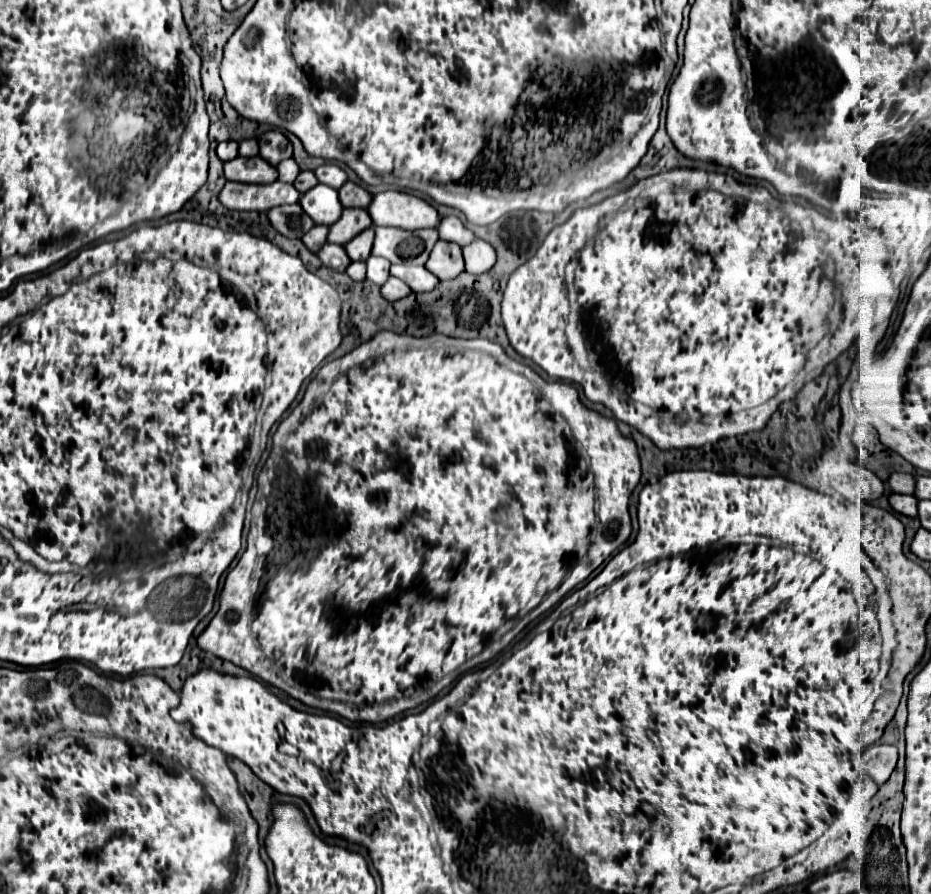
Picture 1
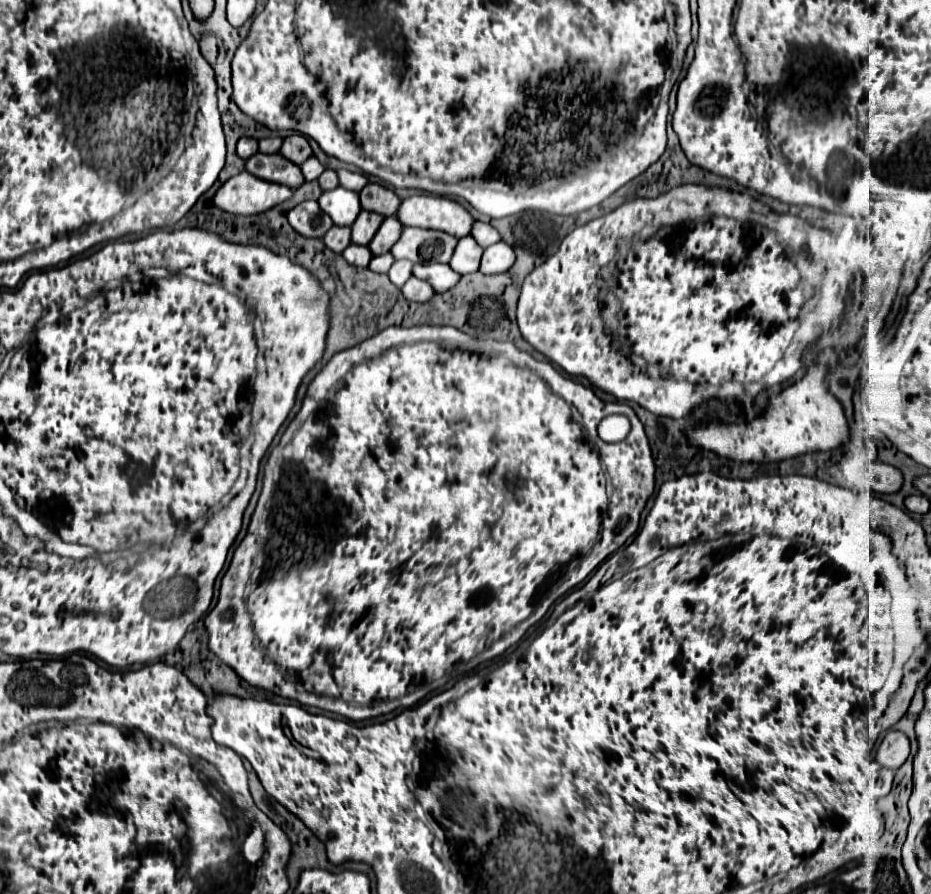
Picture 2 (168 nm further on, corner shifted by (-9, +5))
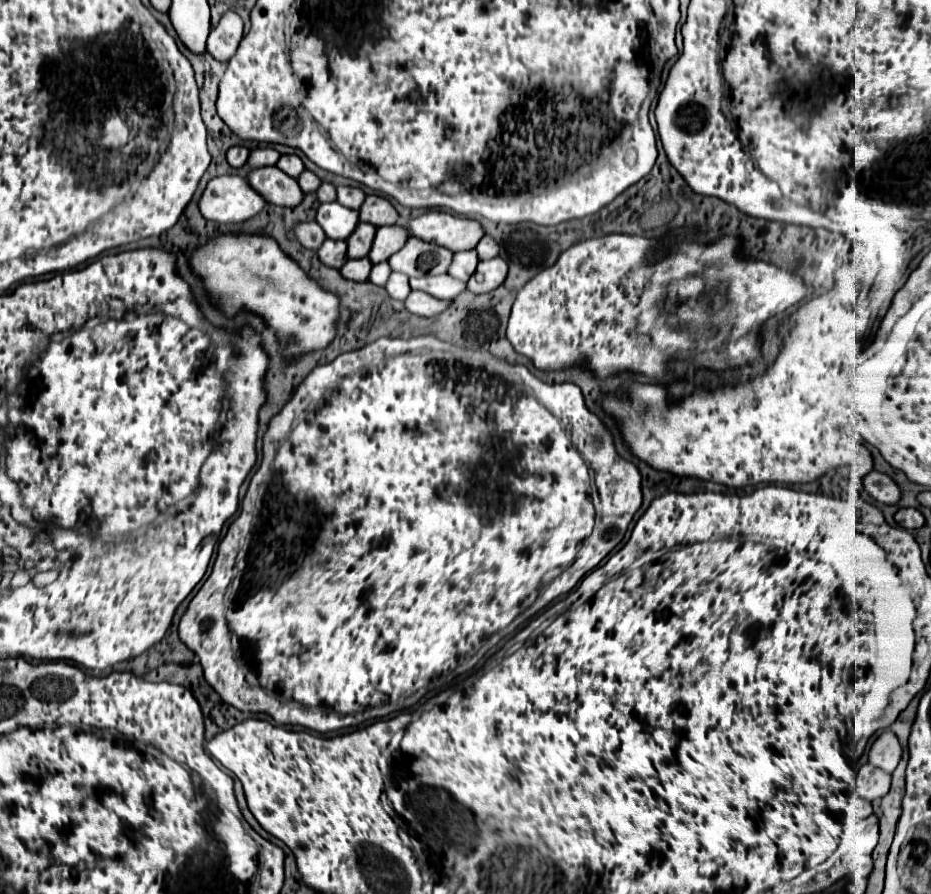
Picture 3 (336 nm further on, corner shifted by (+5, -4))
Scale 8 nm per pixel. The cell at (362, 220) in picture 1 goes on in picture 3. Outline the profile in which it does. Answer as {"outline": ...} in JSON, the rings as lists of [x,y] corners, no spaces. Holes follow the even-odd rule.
{"outline":[[[359,223],[355,227],[355,231],[349,235],[347,239],[347,257],[349,259],[359,259],[359,257],[367,257],[373,237],[375,237],[375,227],[369,223]]]}

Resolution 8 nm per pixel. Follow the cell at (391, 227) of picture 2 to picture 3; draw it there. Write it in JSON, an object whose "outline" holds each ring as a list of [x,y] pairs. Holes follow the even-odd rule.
{"outline":[[[389,225],[389,227],[379,227],[373,239],[373,247],[369,251],[369,261],[371,263],[381,263],[387,261],[395,251],[399,251],[405,241],[407,241],[409,233],[405,227],[401,225]]]}

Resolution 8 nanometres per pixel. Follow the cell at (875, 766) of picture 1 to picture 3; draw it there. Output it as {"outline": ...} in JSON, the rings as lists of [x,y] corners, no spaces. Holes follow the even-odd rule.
{"outline":[[[883,731],[871,745],[869,763],[873,763],[873,767],[883,769],[885,773],[893,773],[899,759],[901,759],[901,745],[897,737],[891,731]]]}

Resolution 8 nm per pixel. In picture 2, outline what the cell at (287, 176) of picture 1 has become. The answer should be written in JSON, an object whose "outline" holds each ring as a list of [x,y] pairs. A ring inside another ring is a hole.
{"outline":[[[311,156],[307,162],[303,162],[301,164],[301,170],[303,170],[303,176],[305,176],[305,180],[307,182],[311,182],[311,180],[317,180],[321,174],[323,174],[323,164],[315,158],[315,156]]]}

